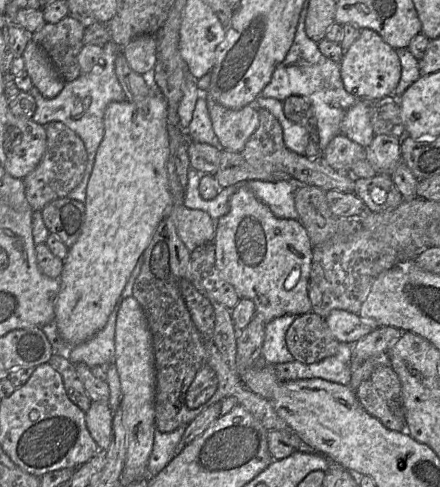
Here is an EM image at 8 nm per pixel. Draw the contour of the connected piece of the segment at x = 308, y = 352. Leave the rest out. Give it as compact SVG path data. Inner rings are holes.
M309 312L296 317L286 333L286 344L296 361L314 364L333 356L339 342L333 337L325 319Z

